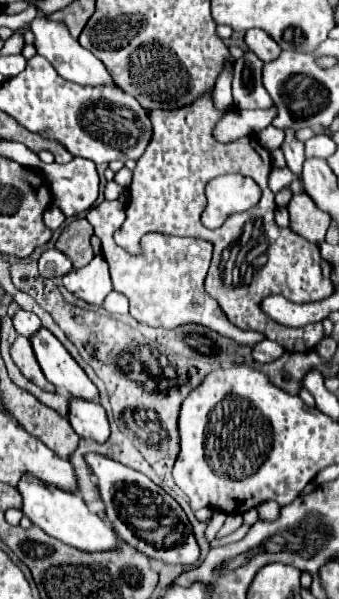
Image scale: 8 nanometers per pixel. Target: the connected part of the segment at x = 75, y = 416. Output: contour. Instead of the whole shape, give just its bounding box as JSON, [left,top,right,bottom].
[67,398,111,442]

